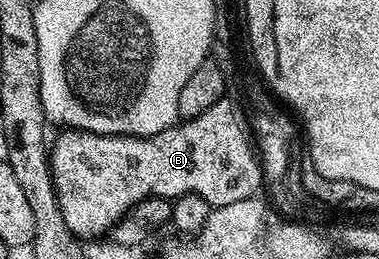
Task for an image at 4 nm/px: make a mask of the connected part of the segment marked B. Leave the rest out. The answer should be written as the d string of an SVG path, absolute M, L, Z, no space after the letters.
M226 98L215 102L211 106L207 106L207 110L203 110L203 114L182 119L176 126L163 130L154 136L147 137L104 136L103 134L95 134L94 132L80 132L78 128L58 131L61 133L58 134L57 141L51 144L51 147L48 149L49 171L53 175L53 189L57 193L58 209L63 216L63 222L67 224L67 230L82 242L96 241L110 231L115 222L115 217L120 218L124 216L134 204L138 204L141 200L148 200L150 196L176 198L188 192L194 192L200 198L205 198L212 209L231 206L231 202L243 202L244 200L256 197L258 195L257 187L260 189L263 184L261 162L259 153L255 147L255 140L251 135L250 117L247 115L246 109L242 108L232 98Z

